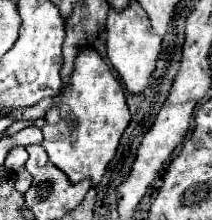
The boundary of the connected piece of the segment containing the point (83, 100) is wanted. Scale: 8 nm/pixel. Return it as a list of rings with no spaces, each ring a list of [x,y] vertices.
[[[88,48],[78,54],[66,92],[44,120],[42,146],[48,152],[50,162],[60,168],[72,184],[88,178],[92,186],[96,186],[116,156],[120,138],[130,122],[124,88],[96,50]]]

